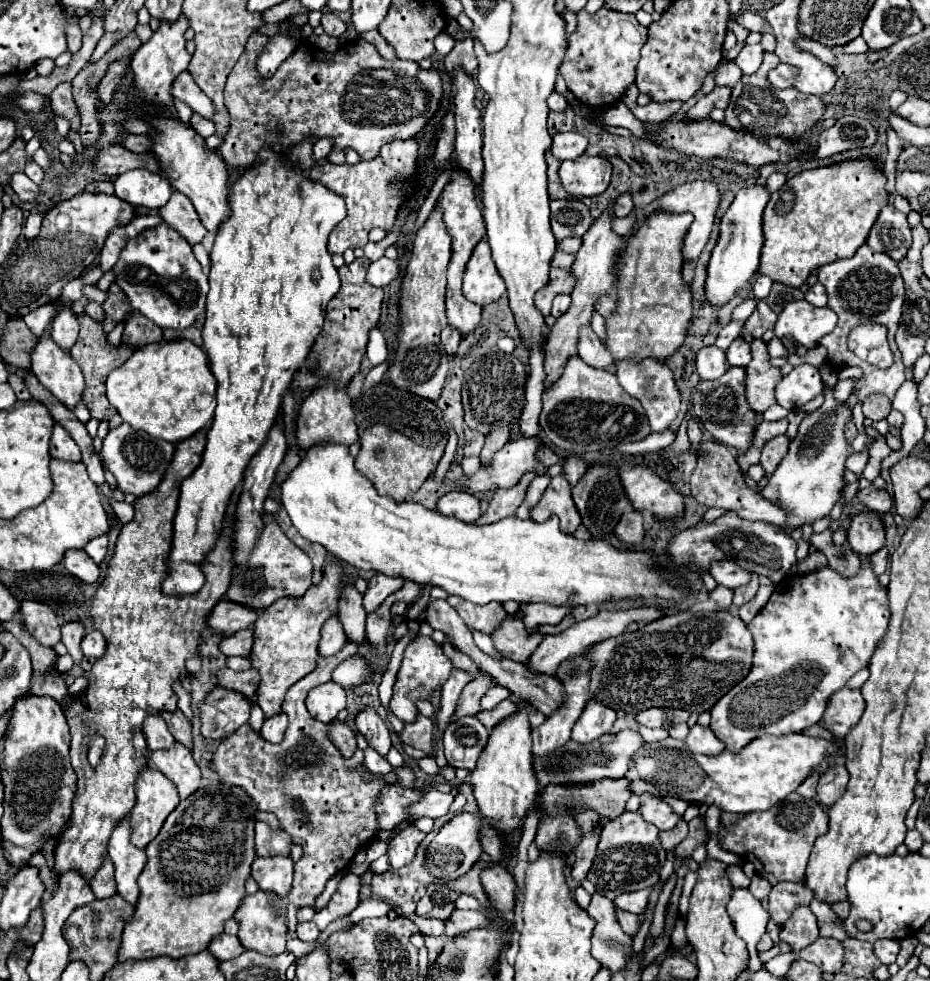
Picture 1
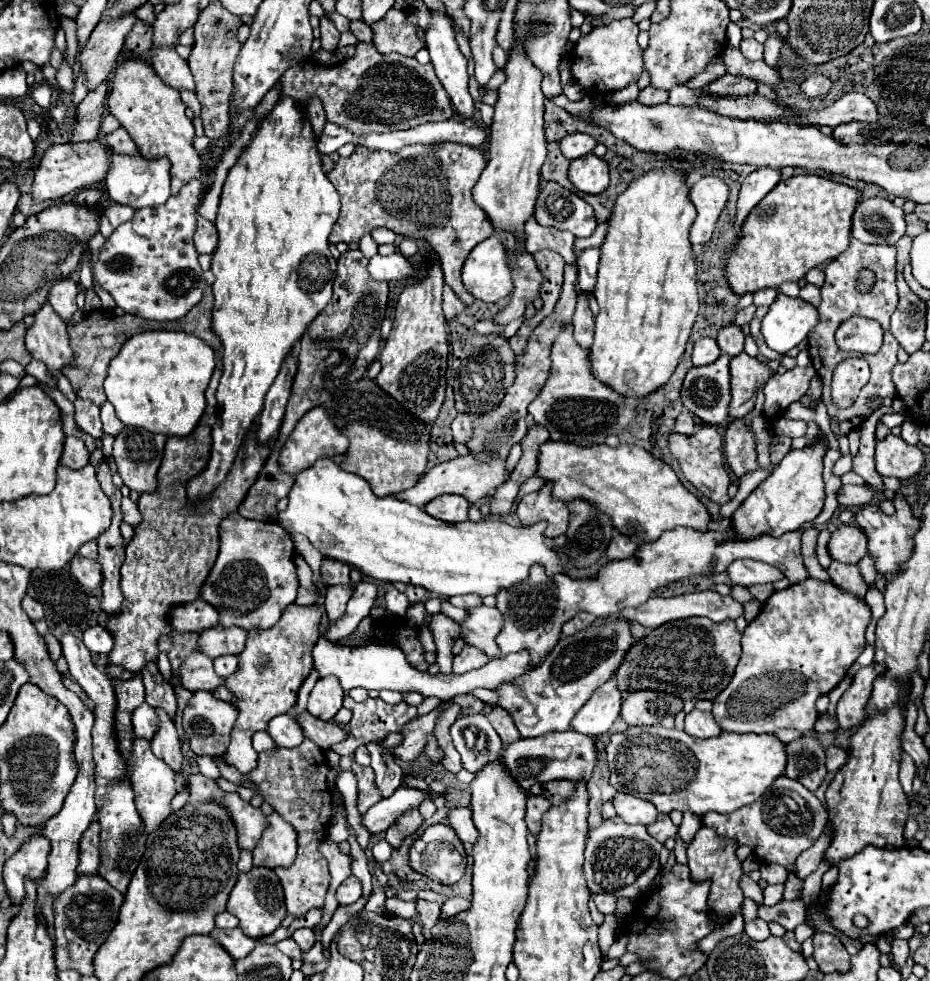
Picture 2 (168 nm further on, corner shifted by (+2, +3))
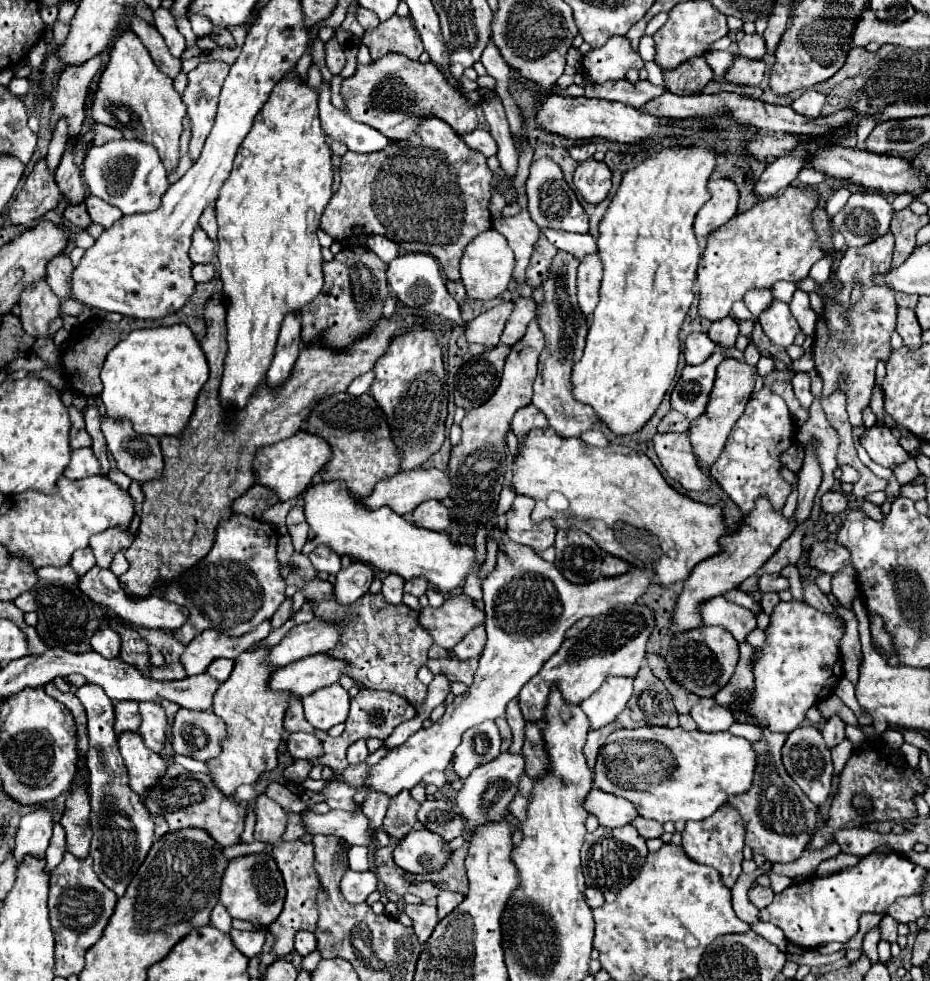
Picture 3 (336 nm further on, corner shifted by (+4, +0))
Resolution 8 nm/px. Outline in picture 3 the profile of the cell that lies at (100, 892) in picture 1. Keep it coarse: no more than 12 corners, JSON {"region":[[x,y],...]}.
{"region":[[86,787],[70,789],[60,823],[66,849],[88,857],[92,829]]}

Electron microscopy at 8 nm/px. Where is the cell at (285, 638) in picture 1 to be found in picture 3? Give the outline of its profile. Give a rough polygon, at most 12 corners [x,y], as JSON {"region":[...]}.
{"region":[[270,647],[236,657],[214,693],[226,723],[206,765],[224,795],[278,765],[286,699],[258,665]]}

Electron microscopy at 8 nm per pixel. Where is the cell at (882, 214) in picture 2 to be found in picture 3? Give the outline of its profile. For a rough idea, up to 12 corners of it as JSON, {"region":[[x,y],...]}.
{"region":[[874,191],[852,193],[832,217],[848,247],[890,231],[892,205]]}

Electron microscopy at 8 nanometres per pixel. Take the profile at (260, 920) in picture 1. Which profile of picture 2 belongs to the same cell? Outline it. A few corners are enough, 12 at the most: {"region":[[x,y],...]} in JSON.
{"region":[[276,872],[240,874],[226,910],[254,940],[286,918]]}

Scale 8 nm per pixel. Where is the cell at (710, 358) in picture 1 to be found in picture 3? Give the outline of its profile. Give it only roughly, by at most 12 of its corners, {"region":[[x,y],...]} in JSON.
{"region":[[706,333],[684,339],[688,365],[704,363],[716,349]]}

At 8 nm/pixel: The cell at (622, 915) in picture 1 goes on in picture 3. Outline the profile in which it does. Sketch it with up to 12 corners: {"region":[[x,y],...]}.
{"region":[[598,889],[584,891],[588,907],[600,907],[604,897]]}

